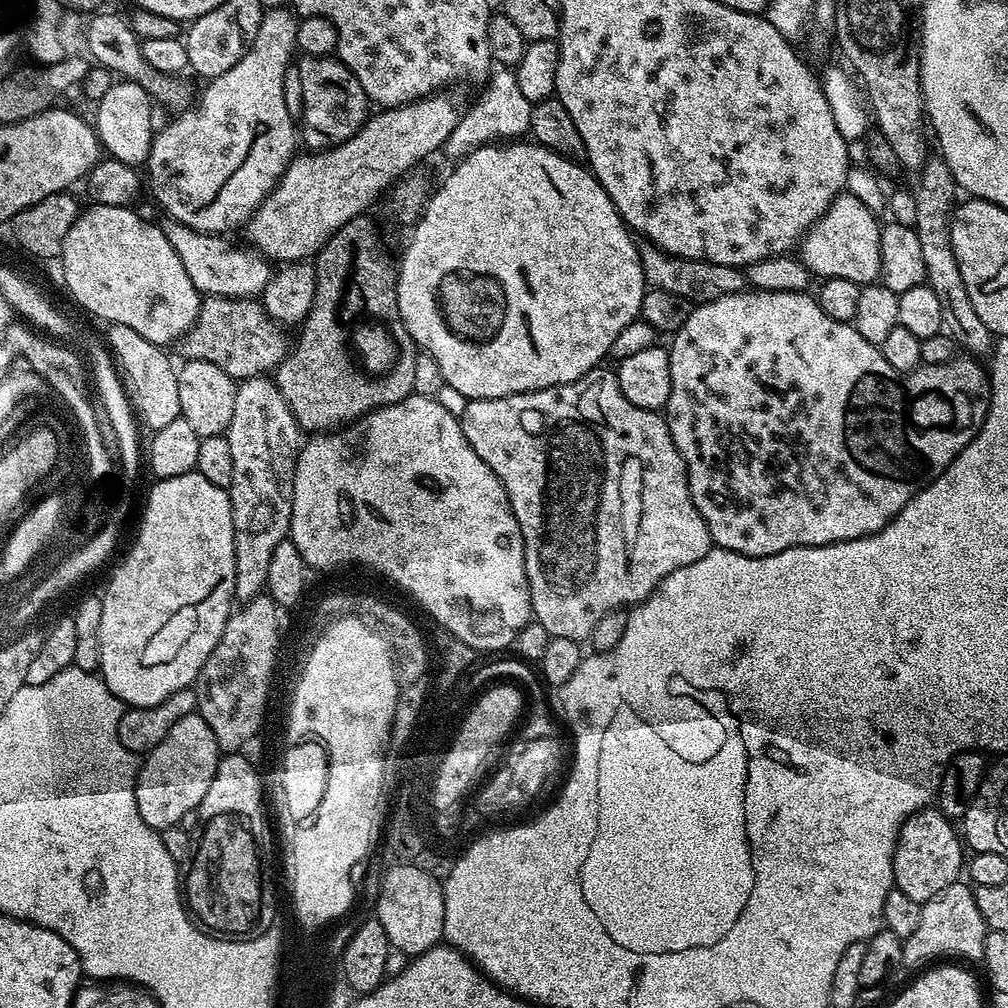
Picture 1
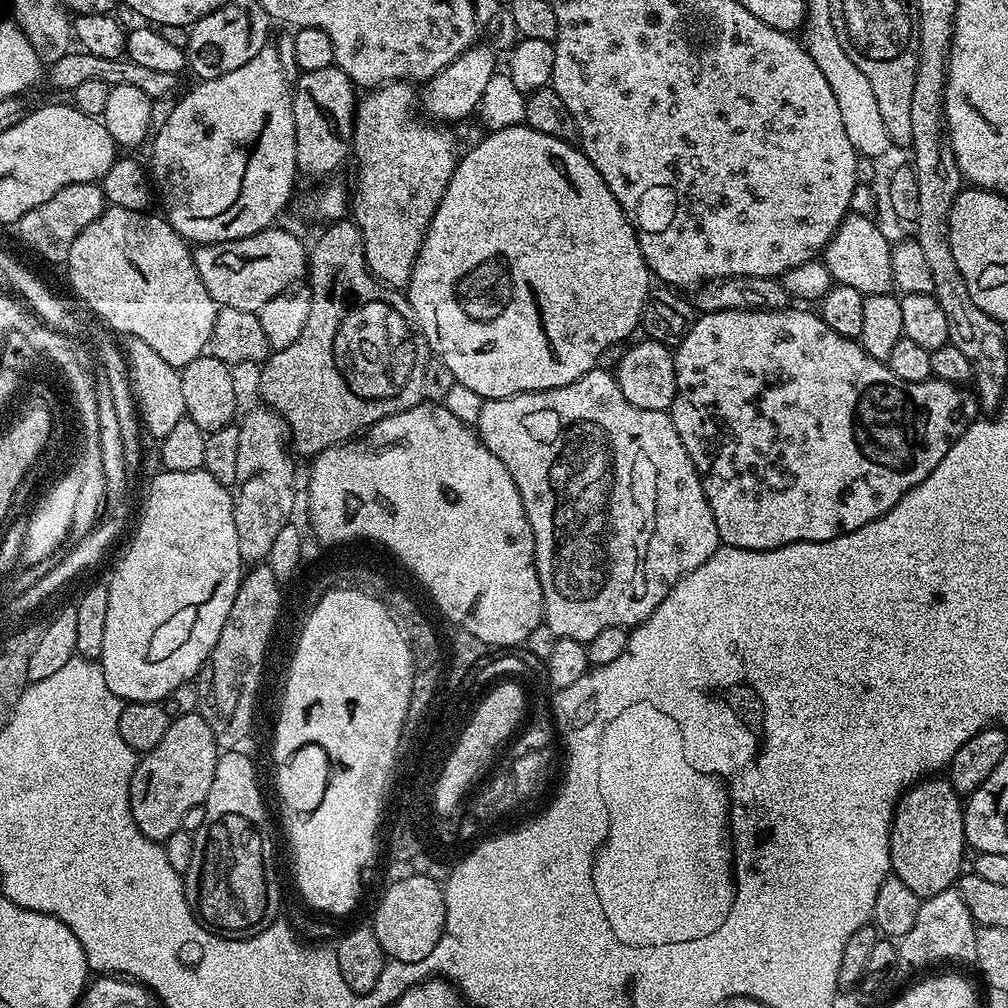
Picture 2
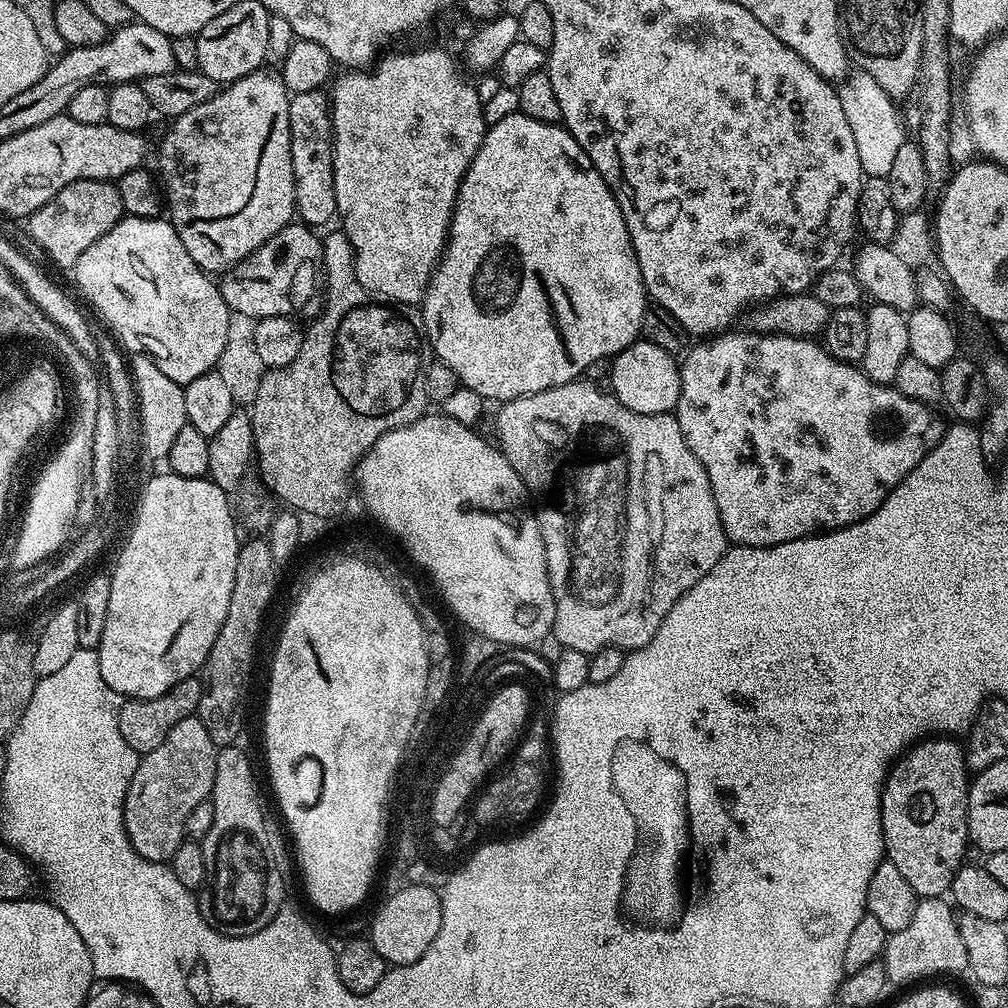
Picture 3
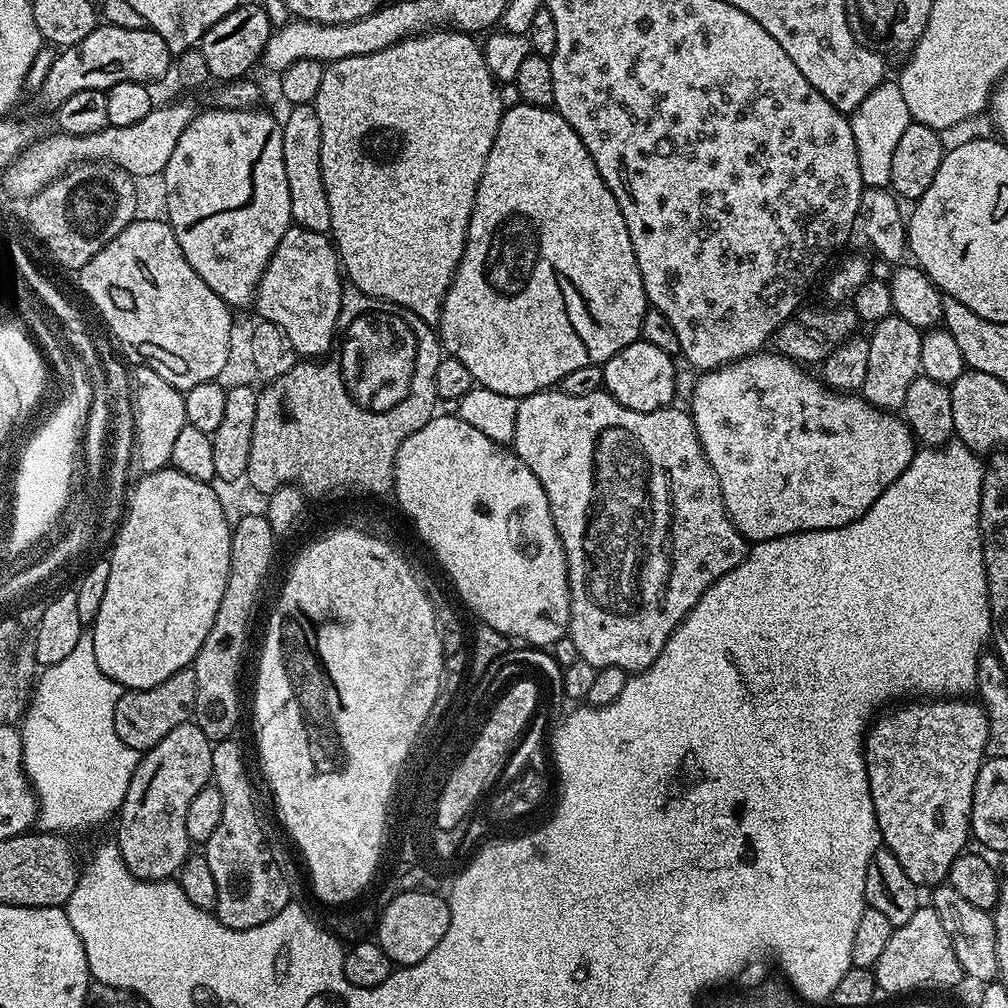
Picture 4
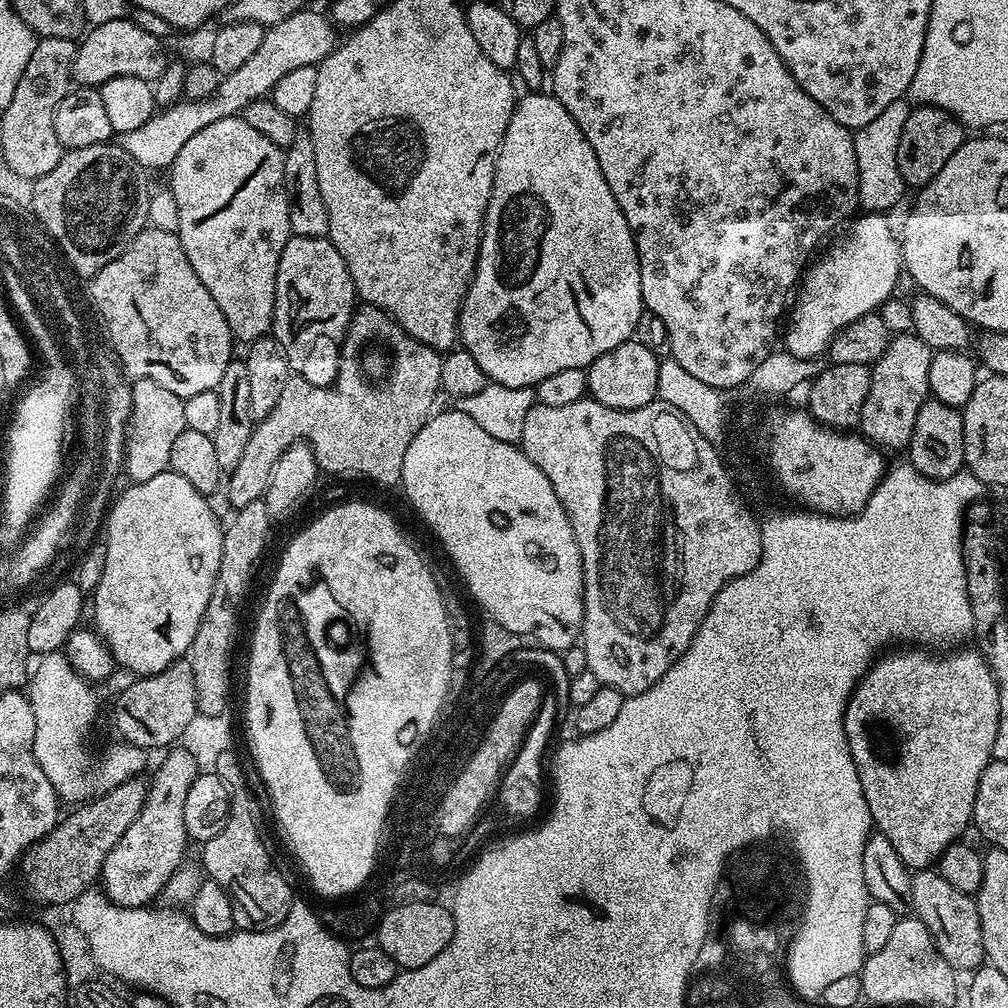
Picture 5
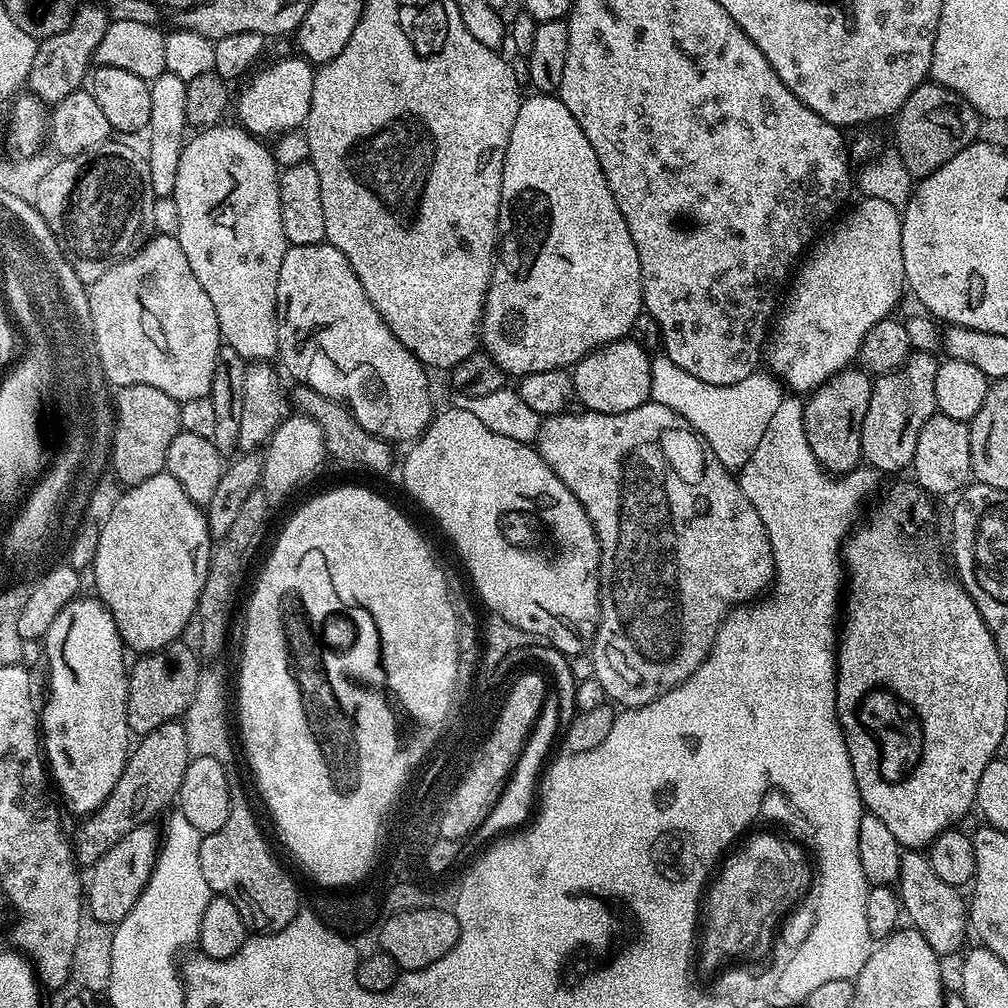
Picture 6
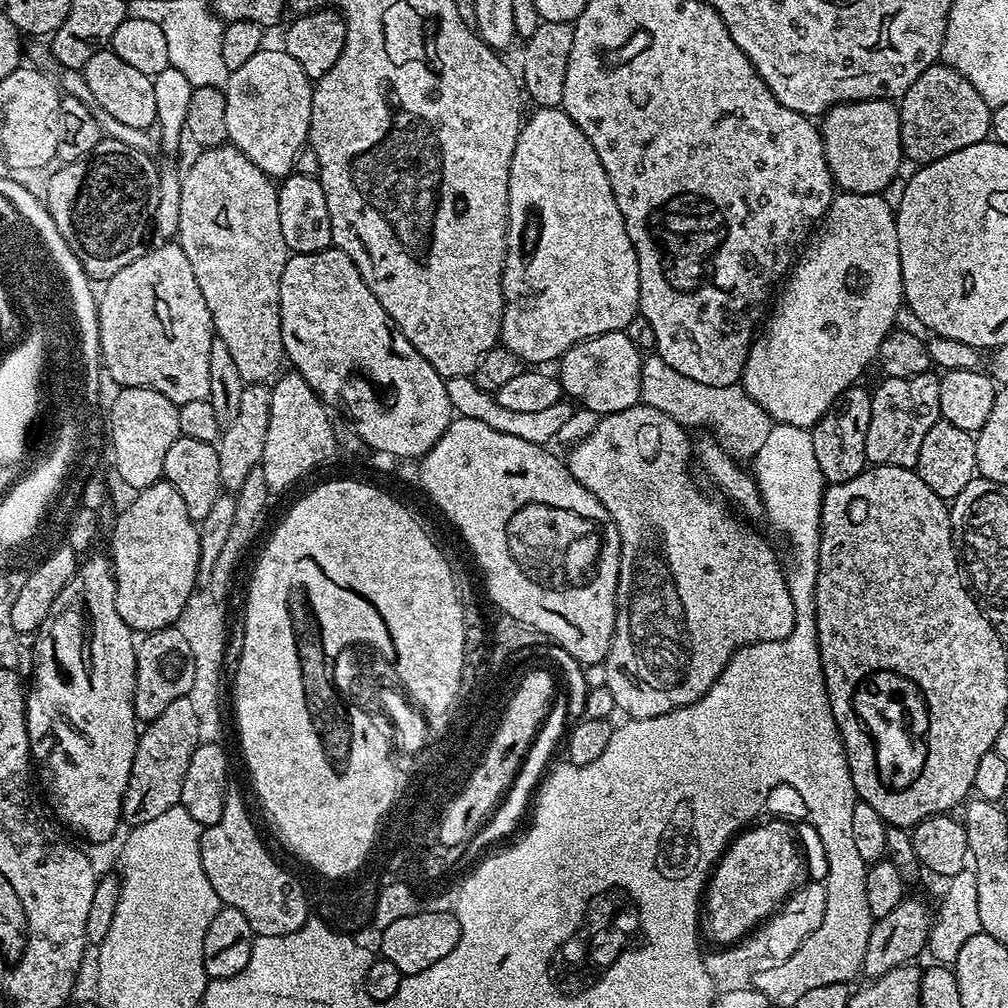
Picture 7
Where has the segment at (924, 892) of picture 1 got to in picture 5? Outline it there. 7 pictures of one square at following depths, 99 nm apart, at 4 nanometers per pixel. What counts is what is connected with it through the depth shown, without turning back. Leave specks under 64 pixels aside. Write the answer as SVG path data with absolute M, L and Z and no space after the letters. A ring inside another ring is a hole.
M920 646L901 648L904 648L901 652L889 651L884 654L889 656L881 655L864 673L864 677L852 691L844 711L844 733L850 746L850 754L854 758L854 766L858 770L858 778L862 782L862 794L866 794L866 806L870 806L875 831L890 838L894 850L898 850L898 858L902 858L909 870L928 870L939 861L940 856L951 844L957 843L963 837L960 835L973 823L972 811L978 794L978 782L982 778L982 770L986 770L986 766L992 760L994 738L998 734L998 686L994 682L994 674L987 660L979 651L948 650L943 654L937 654Z

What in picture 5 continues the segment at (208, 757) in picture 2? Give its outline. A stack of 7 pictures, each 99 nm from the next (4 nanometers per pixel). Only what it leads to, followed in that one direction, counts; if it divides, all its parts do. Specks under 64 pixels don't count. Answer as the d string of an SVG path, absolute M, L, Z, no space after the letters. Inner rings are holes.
M183 746L173 747L165 751L163 756L164 761L157 766L156 773L152 780L150 779L146 802L138 818L134 818L134 822L130 822L130 830L126 830L122 838L118 838L118 846L114 846L110 854L106 854L106 862L100 871L104 895L123 908L151 905L155 901L152 899L163 893L170 878L185 863L184 851L190 847L183 821L183 806L187 791L198 773L198 767Z

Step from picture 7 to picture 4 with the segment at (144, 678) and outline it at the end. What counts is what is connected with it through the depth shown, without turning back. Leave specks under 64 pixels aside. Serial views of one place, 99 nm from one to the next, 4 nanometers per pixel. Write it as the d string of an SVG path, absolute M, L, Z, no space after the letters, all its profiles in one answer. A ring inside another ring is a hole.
M190 666L166 678L166 682L158 682L158 686L125 690L122 698L118 698L118 706L114 706L114 730L118 730L118 738L135 752L148 752L158 746L174 726L182 726L193 719L197 694L198 678Z

